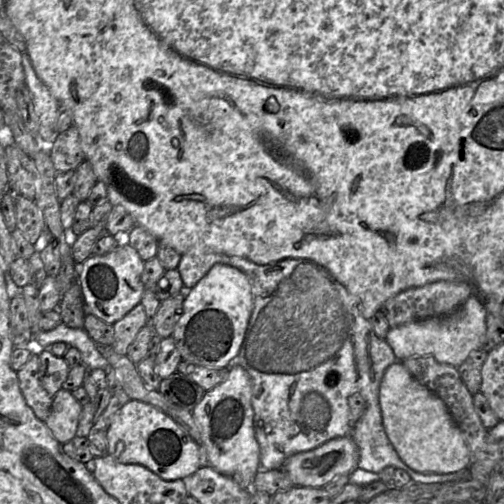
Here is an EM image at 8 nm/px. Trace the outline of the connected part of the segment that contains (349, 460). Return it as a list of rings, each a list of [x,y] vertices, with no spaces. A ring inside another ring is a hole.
[[[347,435],[329,440],[315,449],[294,454],[281,469],[290,476],[295,486],[323,488],[340,475],[350,475],[357,468],[358,459],[358,448],[352,437]]]

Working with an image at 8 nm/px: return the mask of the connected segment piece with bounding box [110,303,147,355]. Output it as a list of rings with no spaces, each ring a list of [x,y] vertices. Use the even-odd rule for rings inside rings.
[[[139,303],[121,320],[113,324],[114,341],[110,346],[111,349],[119,355],[126,355],[129,346],[146,324],[147,317],[145,309]]]

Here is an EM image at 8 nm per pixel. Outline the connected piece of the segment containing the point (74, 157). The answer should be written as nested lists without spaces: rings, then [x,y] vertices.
[[[75,126],[57,134],[50,157],[57,172],[75,171],[85,160],[80,136]]]

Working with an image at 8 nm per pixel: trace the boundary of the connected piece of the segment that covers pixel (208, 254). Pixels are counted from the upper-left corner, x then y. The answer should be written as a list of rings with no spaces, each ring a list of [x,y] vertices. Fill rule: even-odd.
[[[192,248],[185,254],[181,254],[177,270],[184,284],[184,291],[192,289],[215,264],[236,267],[239,264],[239,259],[243,258],[208,249]]]

